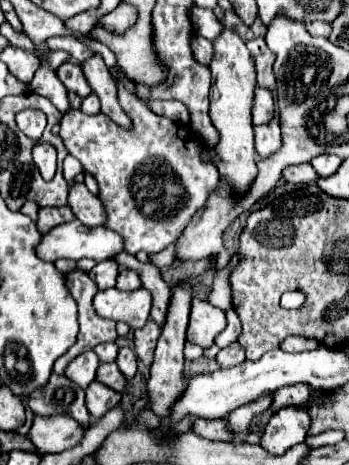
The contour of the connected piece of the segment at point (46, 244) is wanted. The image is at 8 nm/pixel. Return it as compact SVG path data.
M72 220L68 224L60 224L56 228L52 228L46 236L42 236L40 244L36 246L36 256L46 260L46 262L54 262L58 258L66 258L66 260L82 260L82 258L92 258L96 262L102 260L114 260L116 254L120 254L124 250L124 238L120 234L116 234L110 228L98 226L98 228L88 228L84 224L80 224L80 220Z

